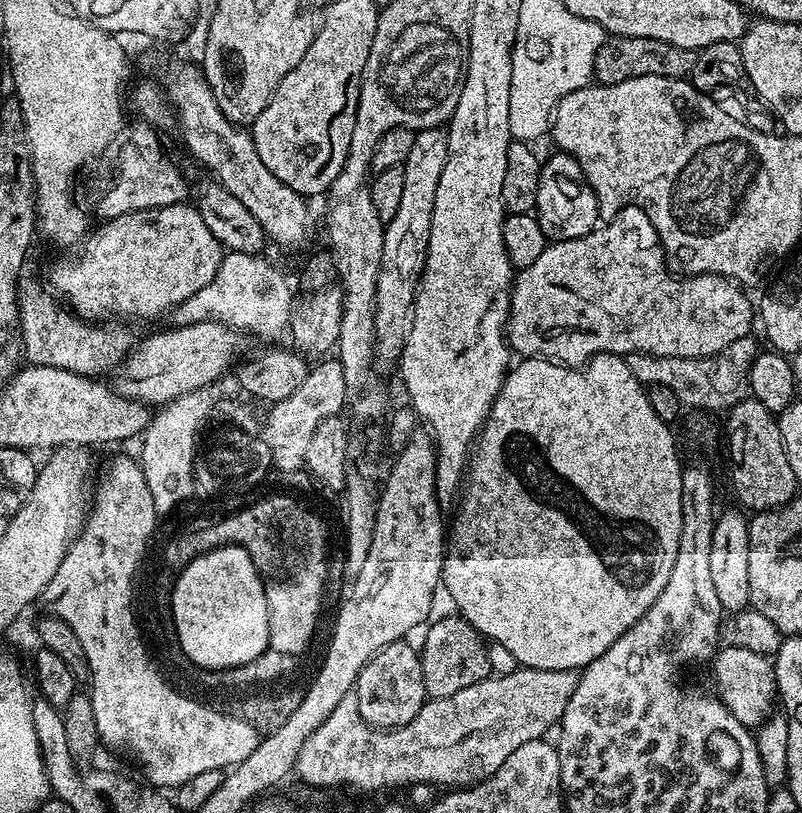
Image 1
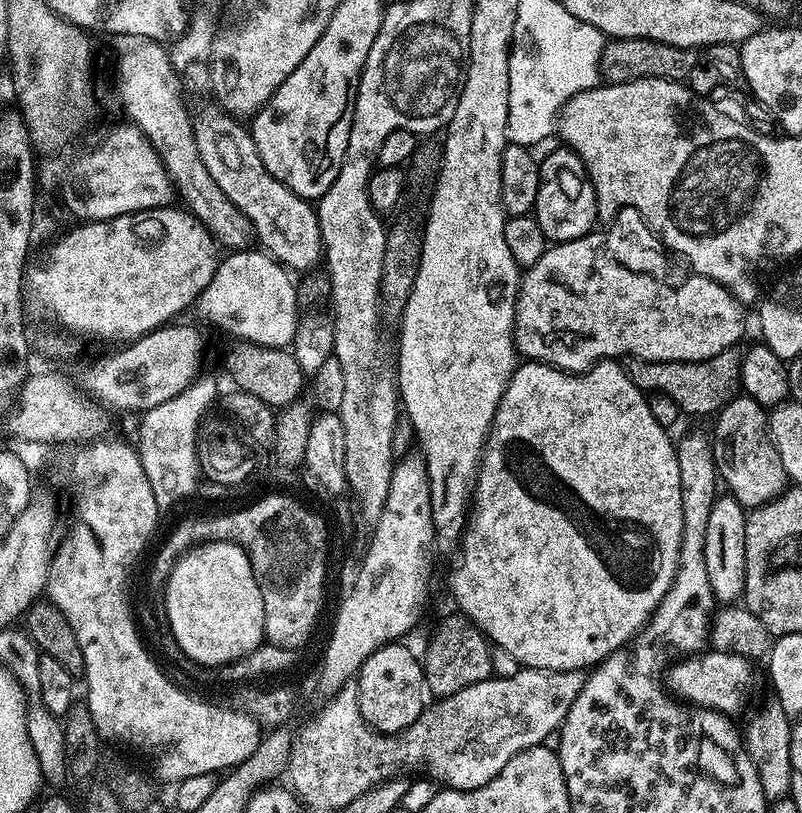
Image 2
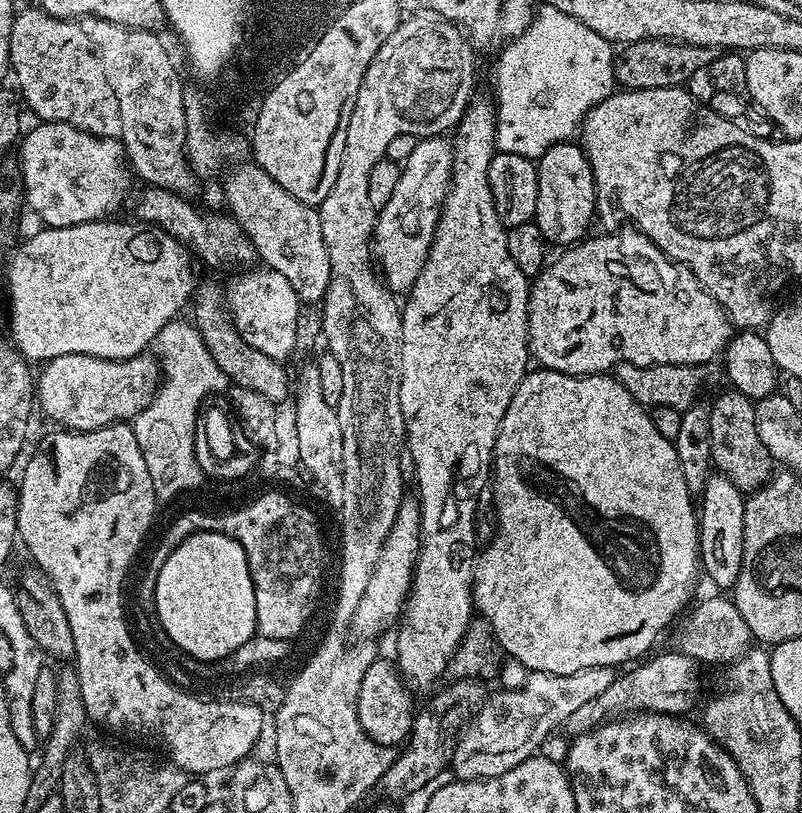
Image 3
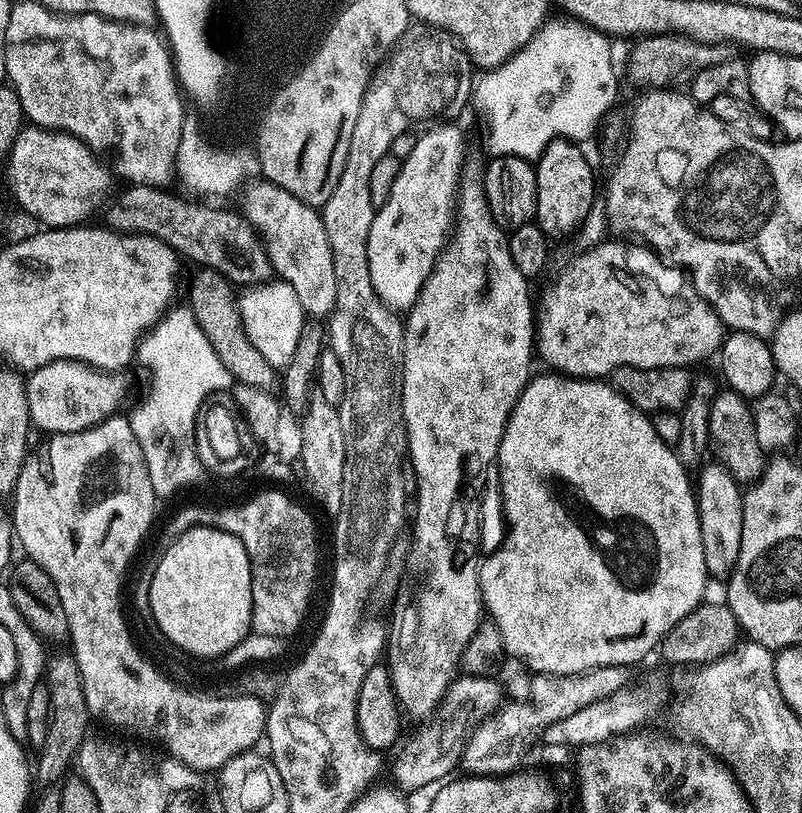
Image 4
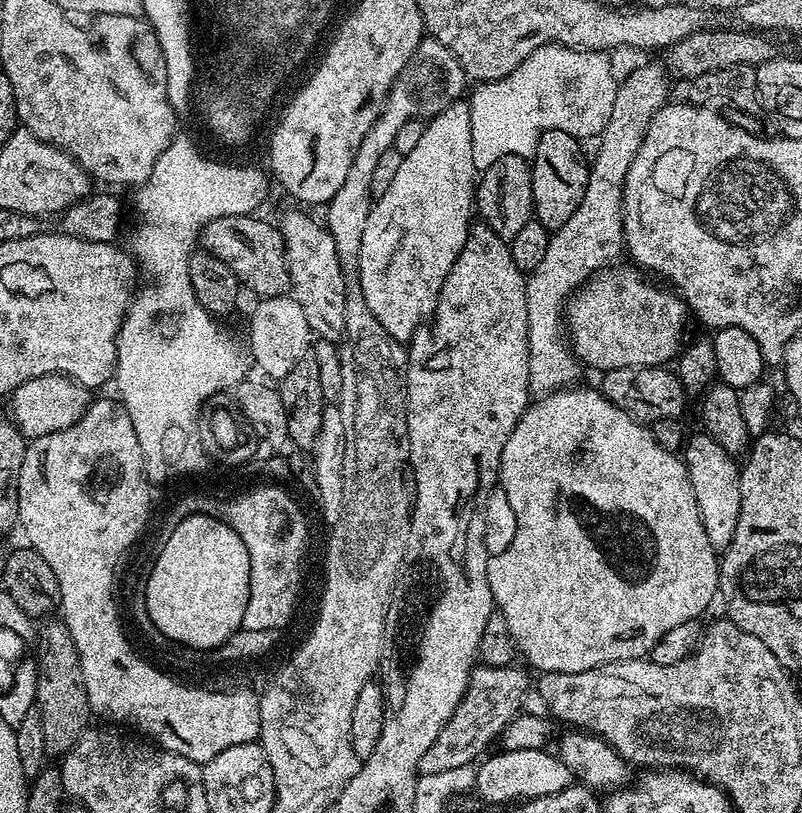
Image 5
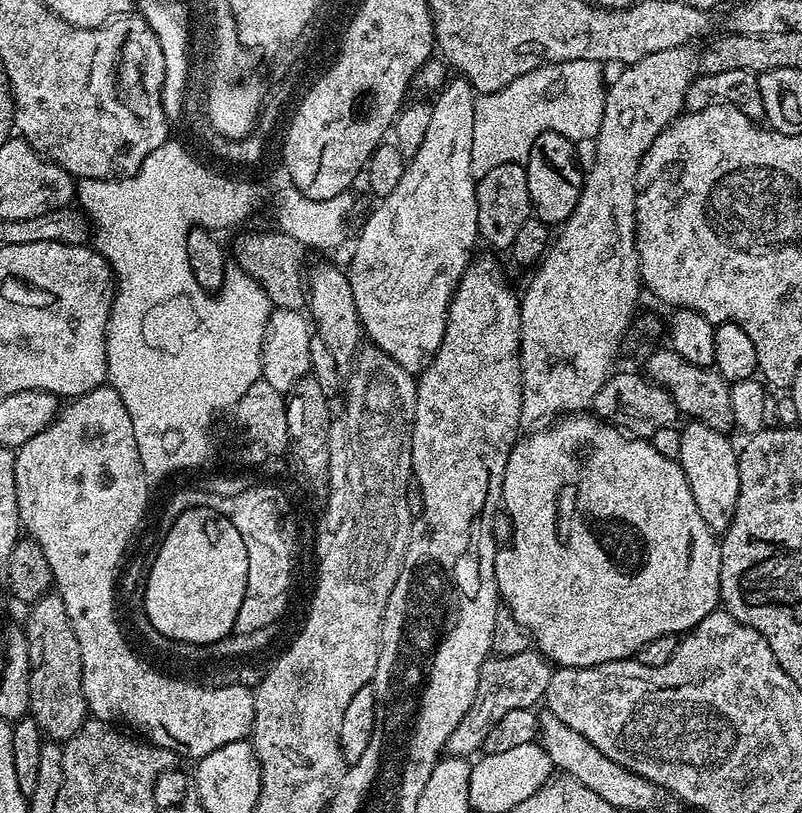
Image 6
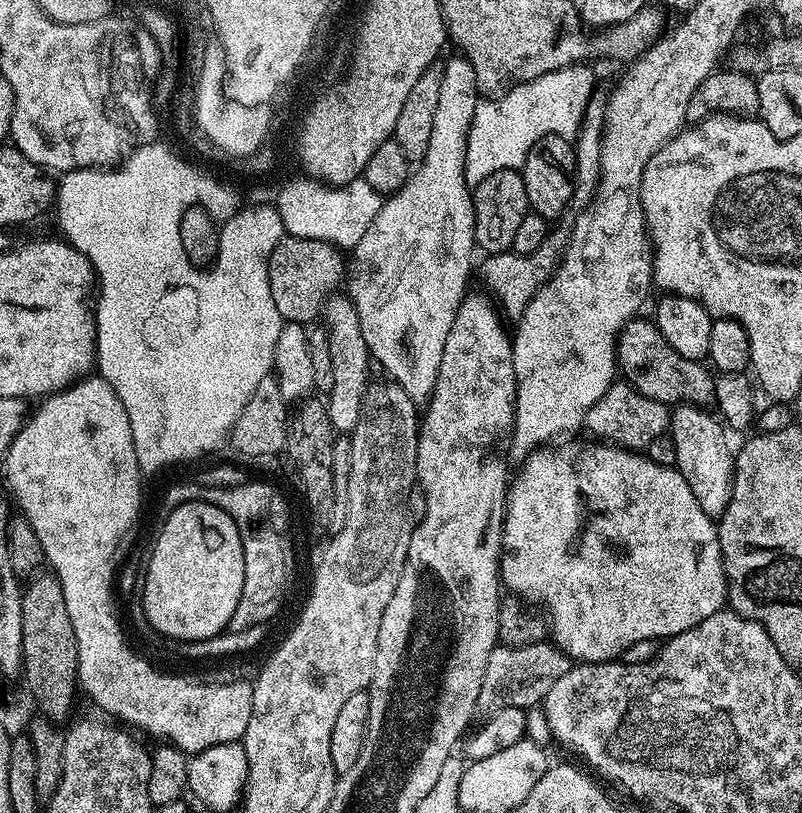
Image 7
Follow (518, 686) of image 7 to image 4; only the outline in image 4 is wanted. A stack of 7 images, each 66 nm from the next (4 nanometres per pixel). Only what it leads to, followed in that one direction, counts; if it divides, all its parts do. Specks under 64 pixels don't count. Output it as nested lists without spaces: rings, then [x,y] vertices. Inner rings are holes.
[[[457,675],[448,687],[443,703],[436,709],[428,733],[414,737],[397,758],[392,768],[392,774],[397,780],[395,783],[405,793],[409,793],[430,782],[447,781],[455,773],[452,771],[461,767],[469,740],[491,716],[500,711],[505,700],[506,695],[500,687],[499,679],[491,676]]]

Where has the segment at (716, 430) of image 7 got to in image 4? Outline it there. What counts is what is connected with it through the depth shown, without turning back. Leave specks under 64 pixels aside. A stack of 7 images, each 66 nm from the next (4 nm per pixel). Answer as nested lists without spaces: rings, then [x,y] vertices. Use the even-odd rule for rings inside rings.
[[[719,462],[705,463],[699,469],[700,477],[695,477],[694,491],[698,522],[702,530],[702,550],[706,554],[709,577],[727,578],[738,560],[738,550],[742,540],[742,502],[744,494],[741,485]]]

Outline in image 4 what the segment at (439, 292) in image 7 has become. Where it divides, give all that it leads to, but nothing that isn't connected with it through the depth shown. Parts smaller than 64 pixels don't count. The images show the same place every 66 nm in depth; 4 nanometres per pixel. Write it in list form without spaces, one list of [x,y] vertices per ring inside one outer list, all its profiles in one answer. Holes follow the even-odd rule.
[[[440,122],[417,135],[414,150],[410,150],[406,159],[400,161],[398,179],[390,190],[390,198],[386,198],[383,206],[376,209],[376,217],[370,226],[366,246],[370,282],[374,282],[380,301],[396,314],[407,313],[416,305],[420,291],[430,278],[454,228],[458,193],[462,187],[460,175],[464,172],[464,136],[454,125],[452,122]]]

